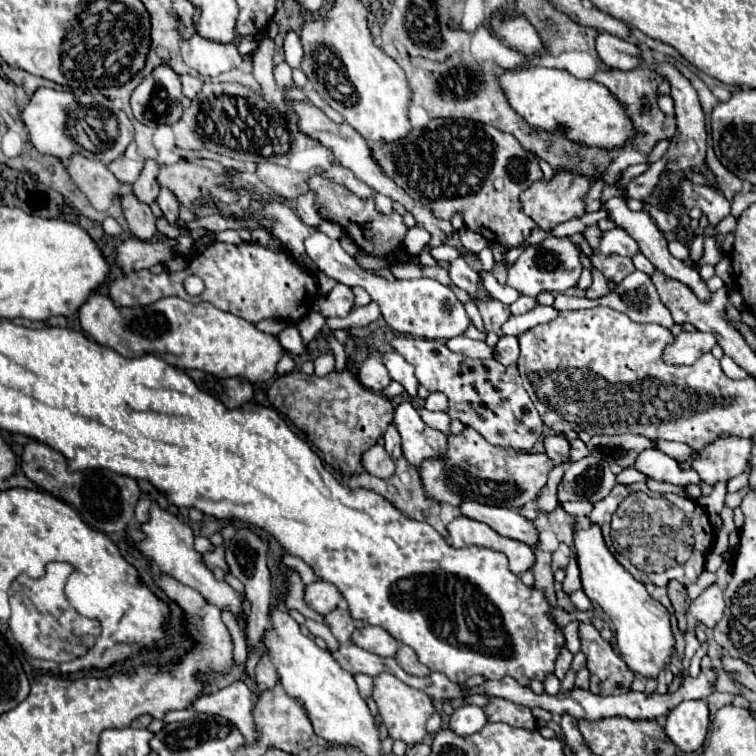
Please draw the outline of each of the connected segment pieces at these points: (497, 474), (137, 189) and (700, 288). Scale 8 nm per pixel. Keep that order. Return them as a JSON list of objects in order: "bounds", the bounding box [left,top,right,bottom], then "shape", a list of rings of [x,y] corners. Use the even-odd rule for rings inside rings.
[{"bounds":[419,427,555,509],"shape":[[[465,427],[459,435],[447,435],[447,441],[447,453],[443,457],[425,459],[419,473],[429,497],[455,507],[469,499],[485,505],[517,509],[537,499],[541,487],[547,483],[549,471],[555,467],[547,453],[517,453],[515,449],[495,447],[471,427]]]},{"bounds":[133,159,161,203],"shape":[[[145,159],[145,167],[143,167],[143,171],[141,171],[141,175],[139,175],[139,179],[133,183],[133,193],[137,195],[137,199],[139,201],[143,201],[143,203],[151,203],[151,201],[155,201],[157,199],[157,195],[159,195],[159,183],[157,183],[157,175],[159,175],[159,169],[161,169],[161,165],[157,163],[157,161],[153,161],[153,159]]]},{"bounds":[603,199,711,303],"shape":[[[609,199],[607,203],[603,203],[603,207],[609,211],[609,217],[617,223],[617,227],[621,227],[621,229],[625,229],[637,243],[639,243],[639,247],[641,247],[641,253],[661,271],[661,273],[665,273],[665,275],[669,275],[669,279],[677,279],[677,281],[681,281],[681,283],[685,283],[695,295],[697,295],[697,299],[701,299],[703,303],[707,303],[709,299],[711,299],[711,291],[709,291],[709,287],[707,287],[707,283],[699,277],[699,271],[695,269],[695,267],[689,267],[689,265],[685,265],[683,261],[679,261],[679,259],[675,259],[671,253],[669,253],[669,249],[667,249],[667,241],[665,241],[665,237],[663,237],[663,233],[659,231],[659,227],[653,223],[653,219],[649,217],[649,213],[633,213],[633,211],[629,211],[627,209],[627,205],[625,205],[625,201],[621,201],[621,199]]]}]

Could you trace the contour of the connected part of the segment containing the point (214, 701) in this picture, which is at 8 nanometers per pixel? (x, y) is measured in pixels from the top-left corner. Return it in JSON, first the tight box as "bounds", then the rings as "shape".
{"bounds":[193,679,257,743],"shape":[[[237,679],[225,689],[219,689],[217,693],[203,695],[193,703],[193,711],[209,713],[209,715],[221,715],[229,719],[245,737],[247,743],[253,743],[257,739],[257,725],[253,723],[253,697],[245,681]]]}

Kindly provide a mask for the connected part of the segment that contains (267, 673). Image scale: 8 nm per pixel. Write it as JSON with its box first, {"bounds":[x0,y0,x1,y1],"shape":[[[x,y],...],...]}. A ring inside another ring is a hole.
{"bounds":[255,655,279,689],"shape":[[[263,655],[263,657],[259,659],[259,665],[257,665],[257,669],[255,669],[255,677],[257,677],[257,683],[259,683],[263,689],[273,687],[273,685],[277,683],[279,675],[277,675],[277,669],[275,669],[275,665],[271,663],[269,655]]]}

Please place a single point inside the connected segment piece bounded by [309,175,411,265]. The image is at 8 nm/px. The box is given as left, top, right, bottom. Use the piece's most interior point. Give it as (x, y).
(379, 235)

